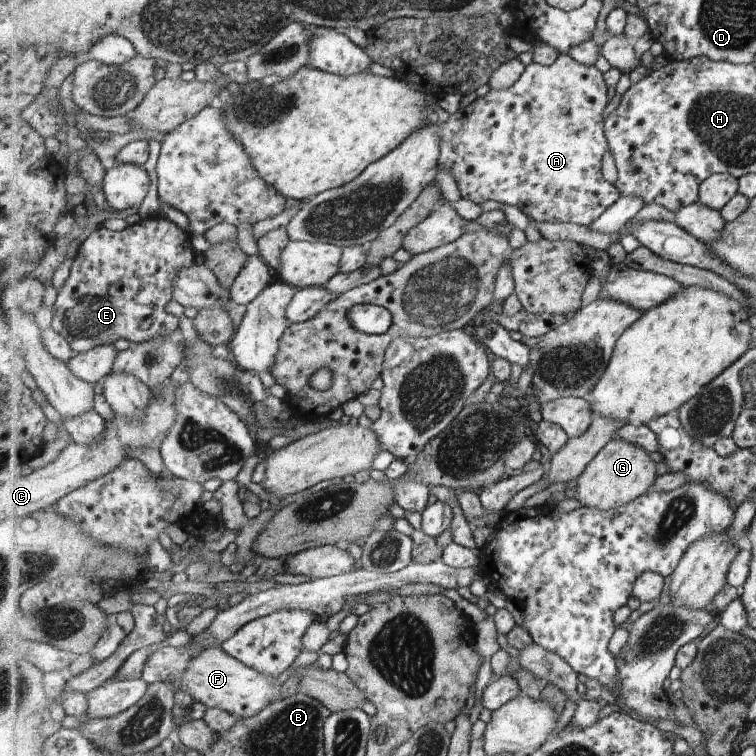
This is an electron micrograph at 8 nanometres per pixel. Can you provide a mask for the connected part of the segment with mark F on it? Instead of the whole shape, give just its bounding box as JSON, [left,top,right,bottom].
[181,646,283,719]

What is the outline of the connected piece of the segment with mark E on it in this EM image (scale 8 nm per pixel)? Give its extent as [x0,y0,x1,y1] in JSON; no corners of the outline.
[44,212,197,354]

